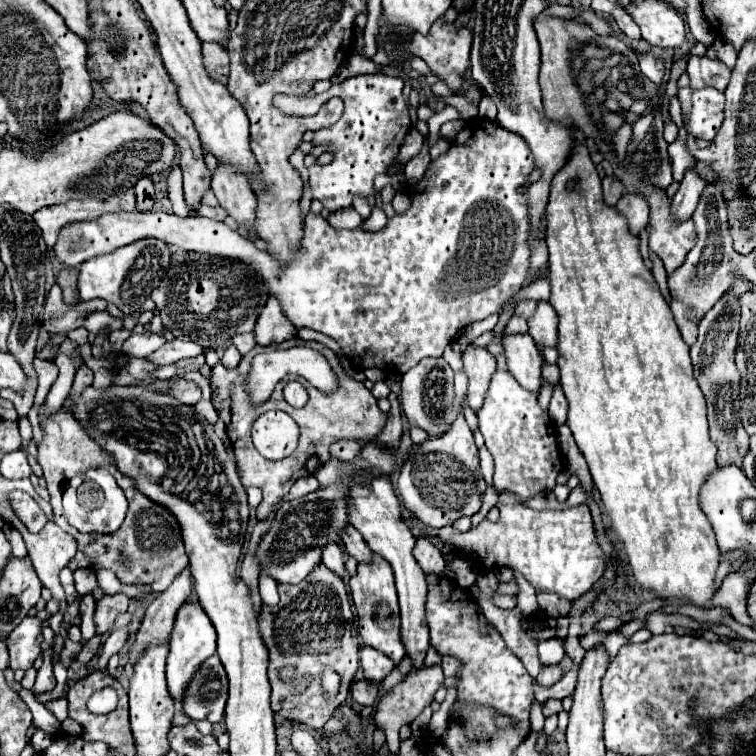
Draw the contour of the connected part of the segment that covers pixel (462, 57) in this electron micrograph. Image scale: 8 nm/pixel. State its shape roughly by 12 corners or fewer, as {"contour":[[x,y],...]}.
{"contour":[[442,18],[406,48],[454,92],[470,66],[472,32]]}

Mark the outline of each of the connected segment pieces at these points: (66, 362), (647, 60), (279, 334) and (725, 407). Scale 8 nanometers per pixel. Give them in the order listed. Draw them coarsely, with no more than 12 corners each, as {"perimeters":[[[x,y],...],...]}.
{"perimeters":[[[58,354],[54,364],[60,374],[52,384],[44,412],[58,412],[68,398],[74,364],[68,354]],[[656,54],[640,56],[640,70],[660,86],[666,68]],[[274,298],[256,320],[258,346],[296,336]],[[722,296],[690,348],[718,466],[742,466],[734,364],[738,298]]]}

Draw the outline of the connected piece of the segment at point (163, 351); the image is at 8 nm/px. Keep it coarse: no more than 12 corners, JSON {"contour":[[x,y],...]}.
{"contour":[[168,340],[148,358],[160,366],[188,356],[182,340]]}

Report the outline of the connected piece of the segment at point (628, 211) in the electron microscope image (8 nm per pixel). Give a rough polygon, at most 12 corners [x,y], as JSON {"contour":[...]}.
{"contour":[[624,194],[616,210],[630,234],[648,226],[650,206],[638,194]]}

